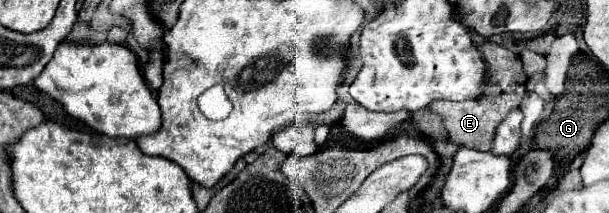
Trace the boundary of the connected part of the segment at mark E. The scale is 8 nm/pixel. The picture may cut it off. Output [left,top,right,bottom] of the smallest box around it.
[429,85,525,151]

